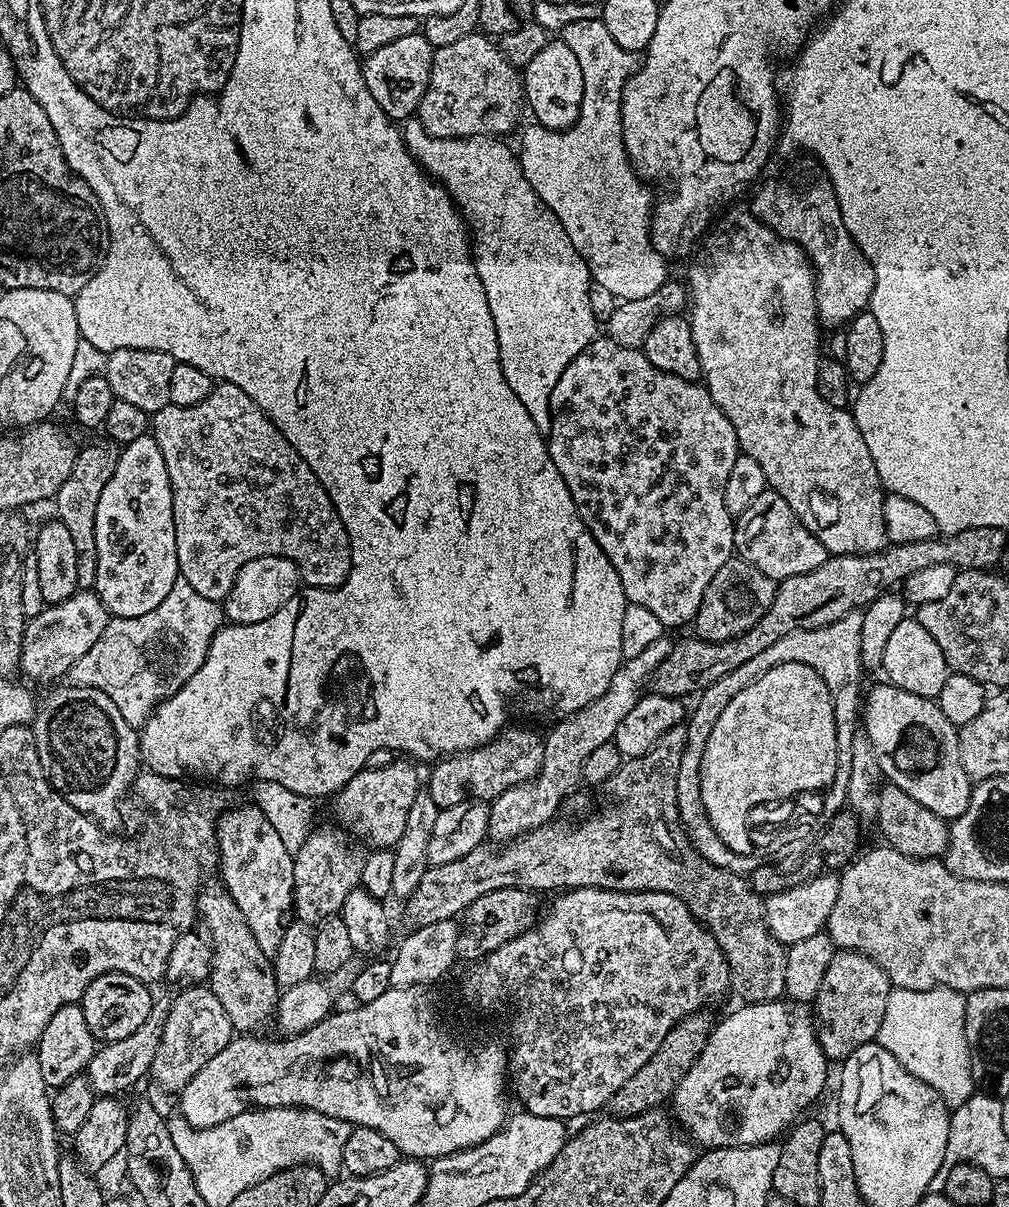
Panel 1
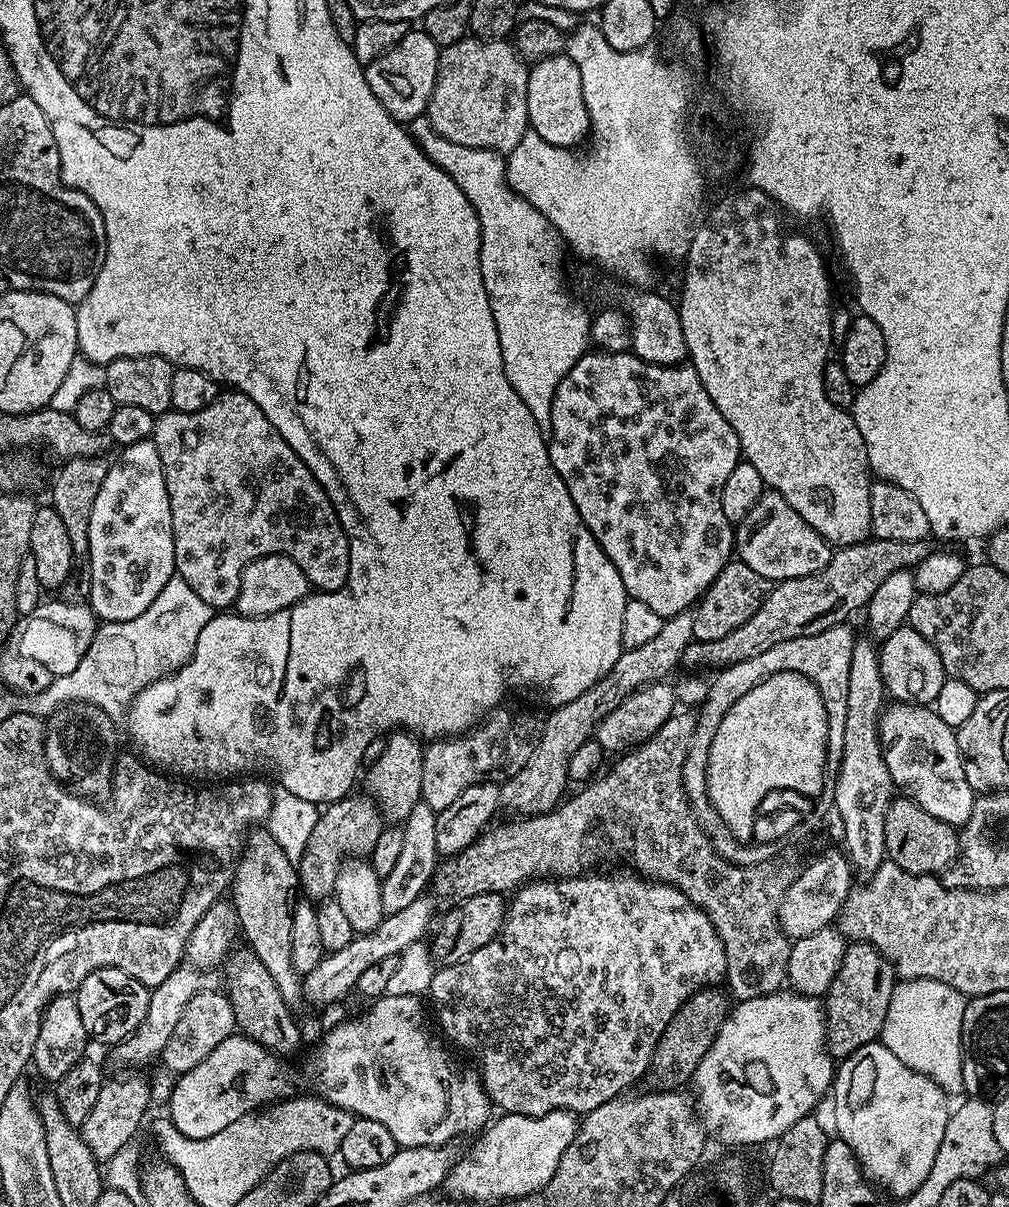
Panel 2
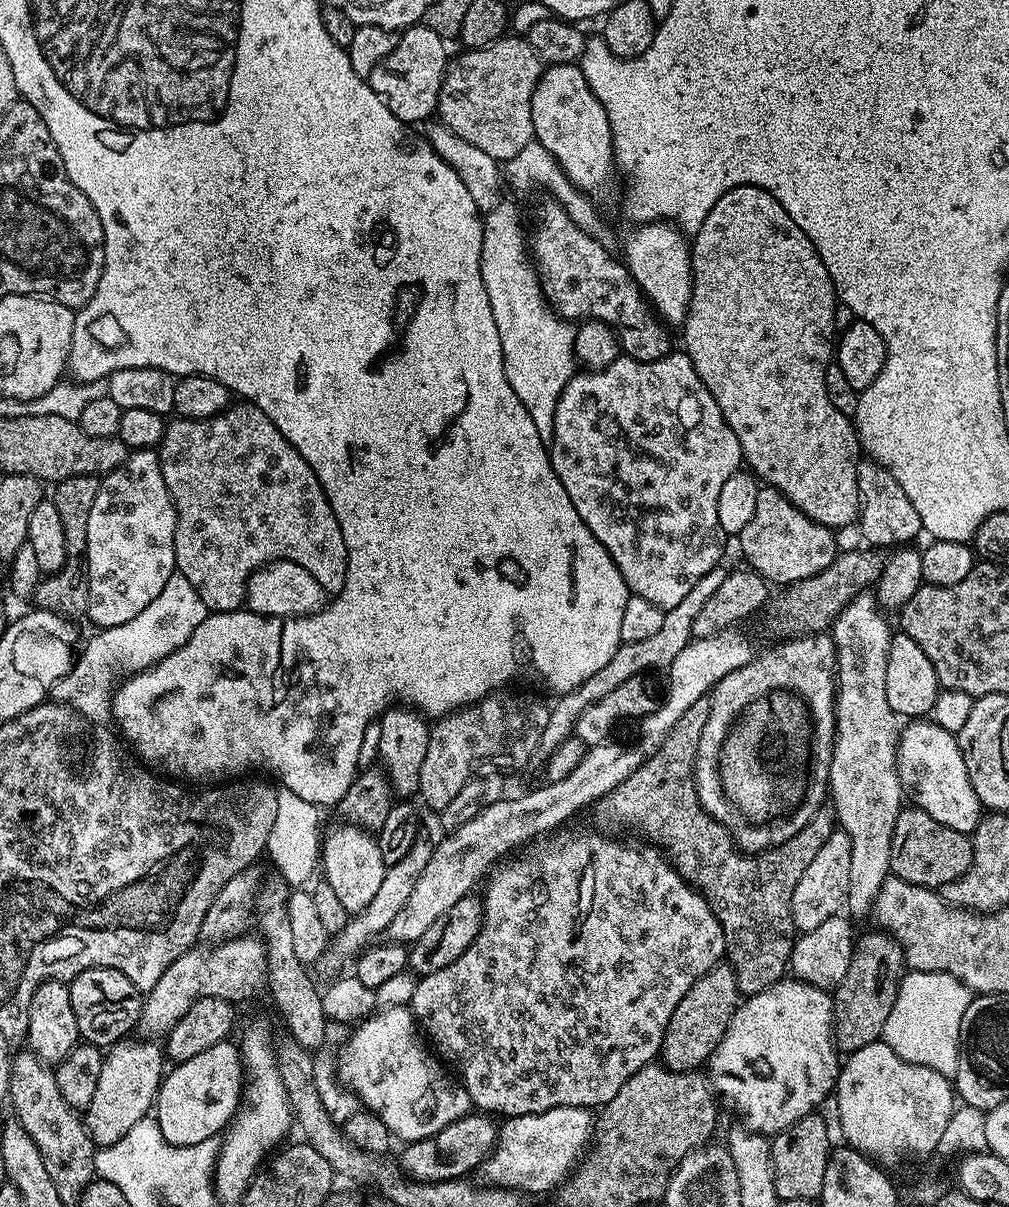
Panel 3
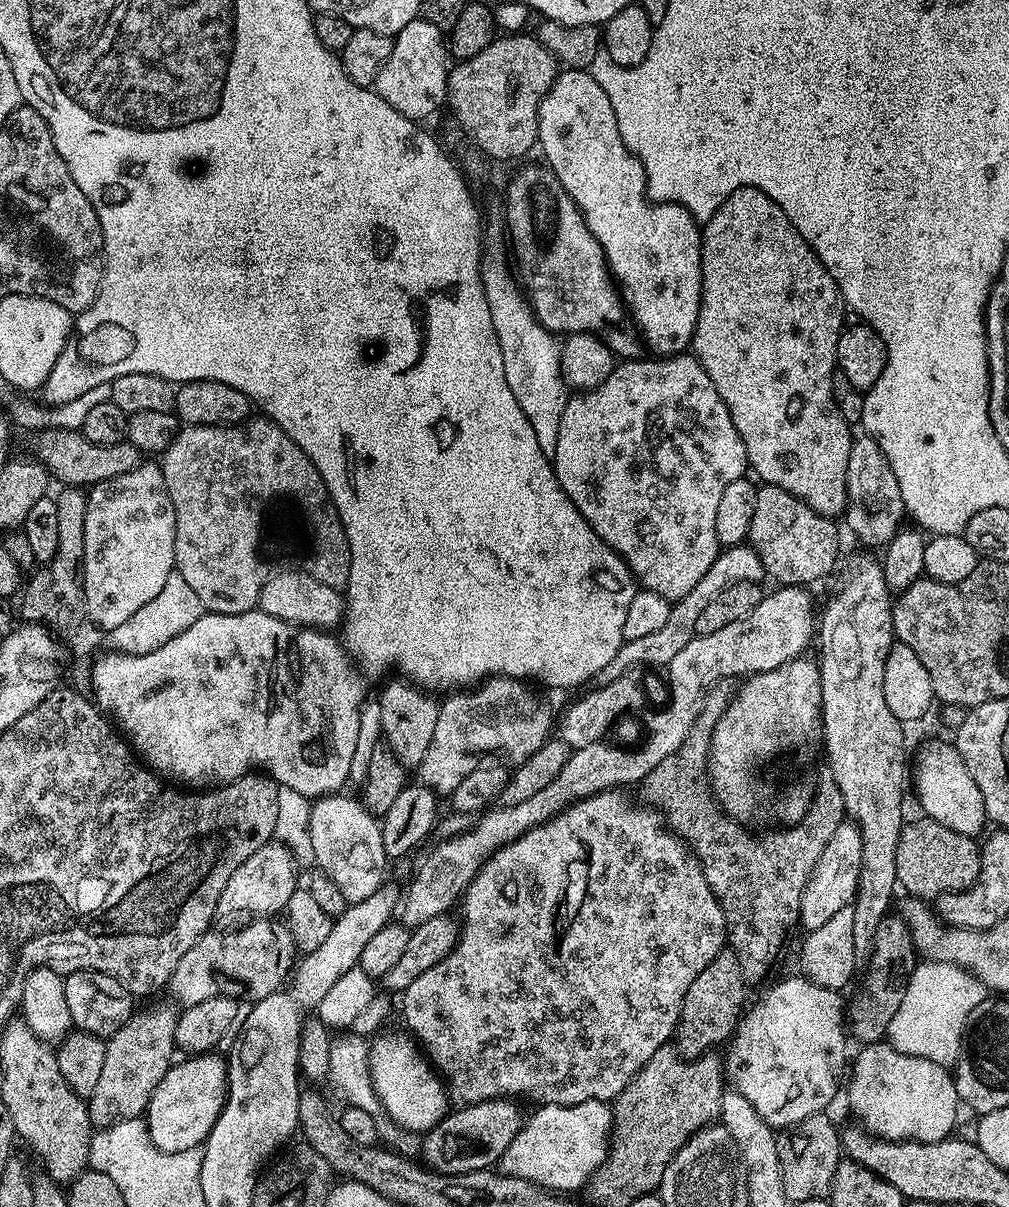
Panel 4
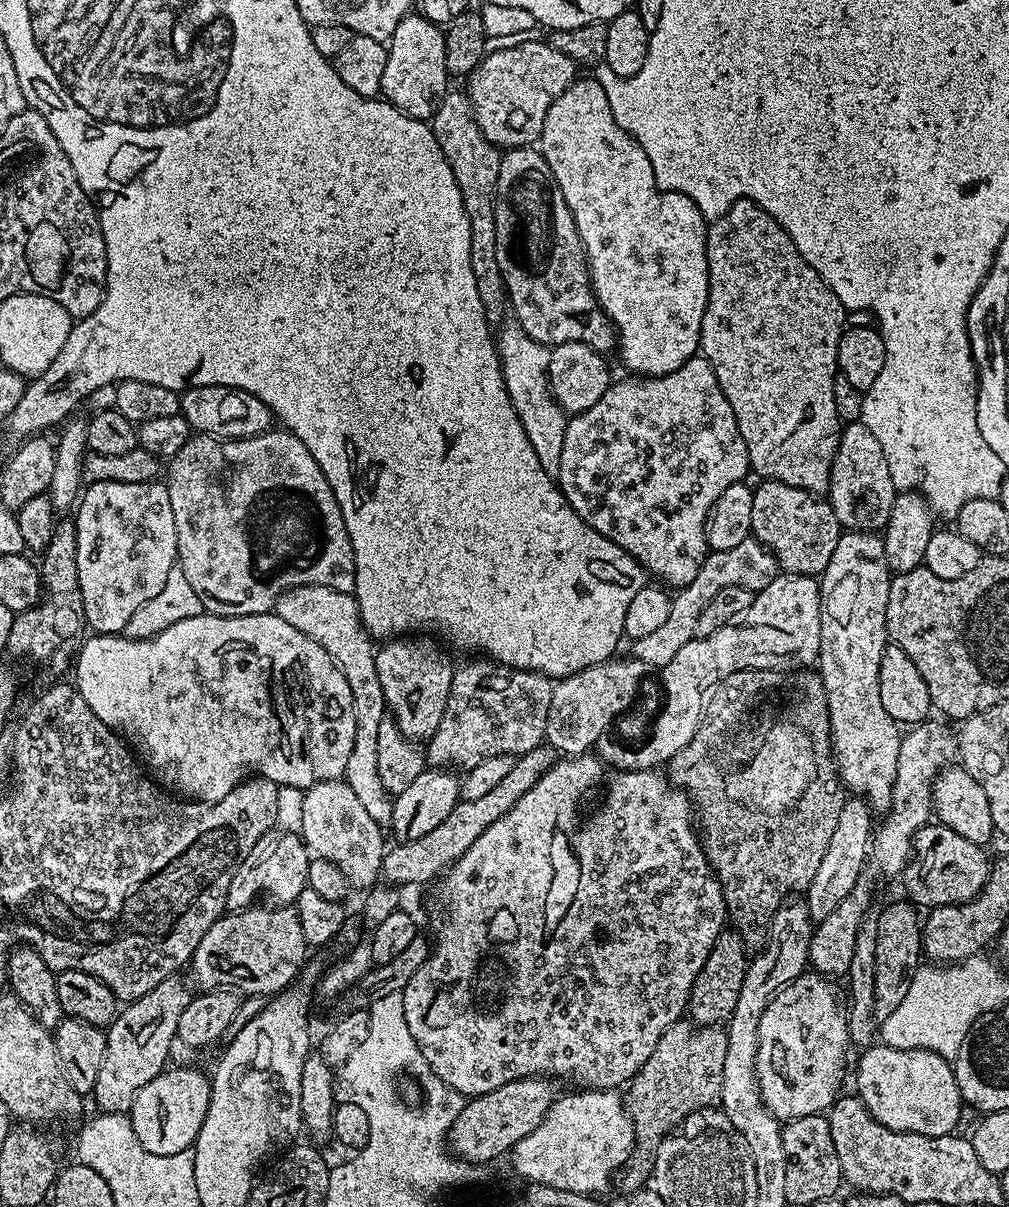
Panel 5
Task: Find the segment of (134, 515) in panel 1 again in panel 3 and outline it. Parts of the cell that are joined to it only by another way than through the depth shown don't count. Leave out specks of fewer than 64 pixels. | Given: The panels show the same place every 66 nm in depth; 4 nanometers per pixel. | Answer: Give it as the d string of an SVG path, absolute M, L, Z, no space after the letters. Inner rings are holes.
M142 448L129 451L126 462L118 466L114 471L100 480L98 498L94 498L94 507L90 510L90 522L86 526L86 550L84 556L88 566L88 581L90 582L90 602L88 603L87 619L92 619L96 623L97 629L109 628L110 626L122 626L122 622L130 622L130 618L138 618L158 594L170 582L172 573L176 571L176 559L174 558L174 530L176 529L176 508L172 505L172 495L168 493L166 478L162 478L162 466L160 465L159 455L151 448Z

